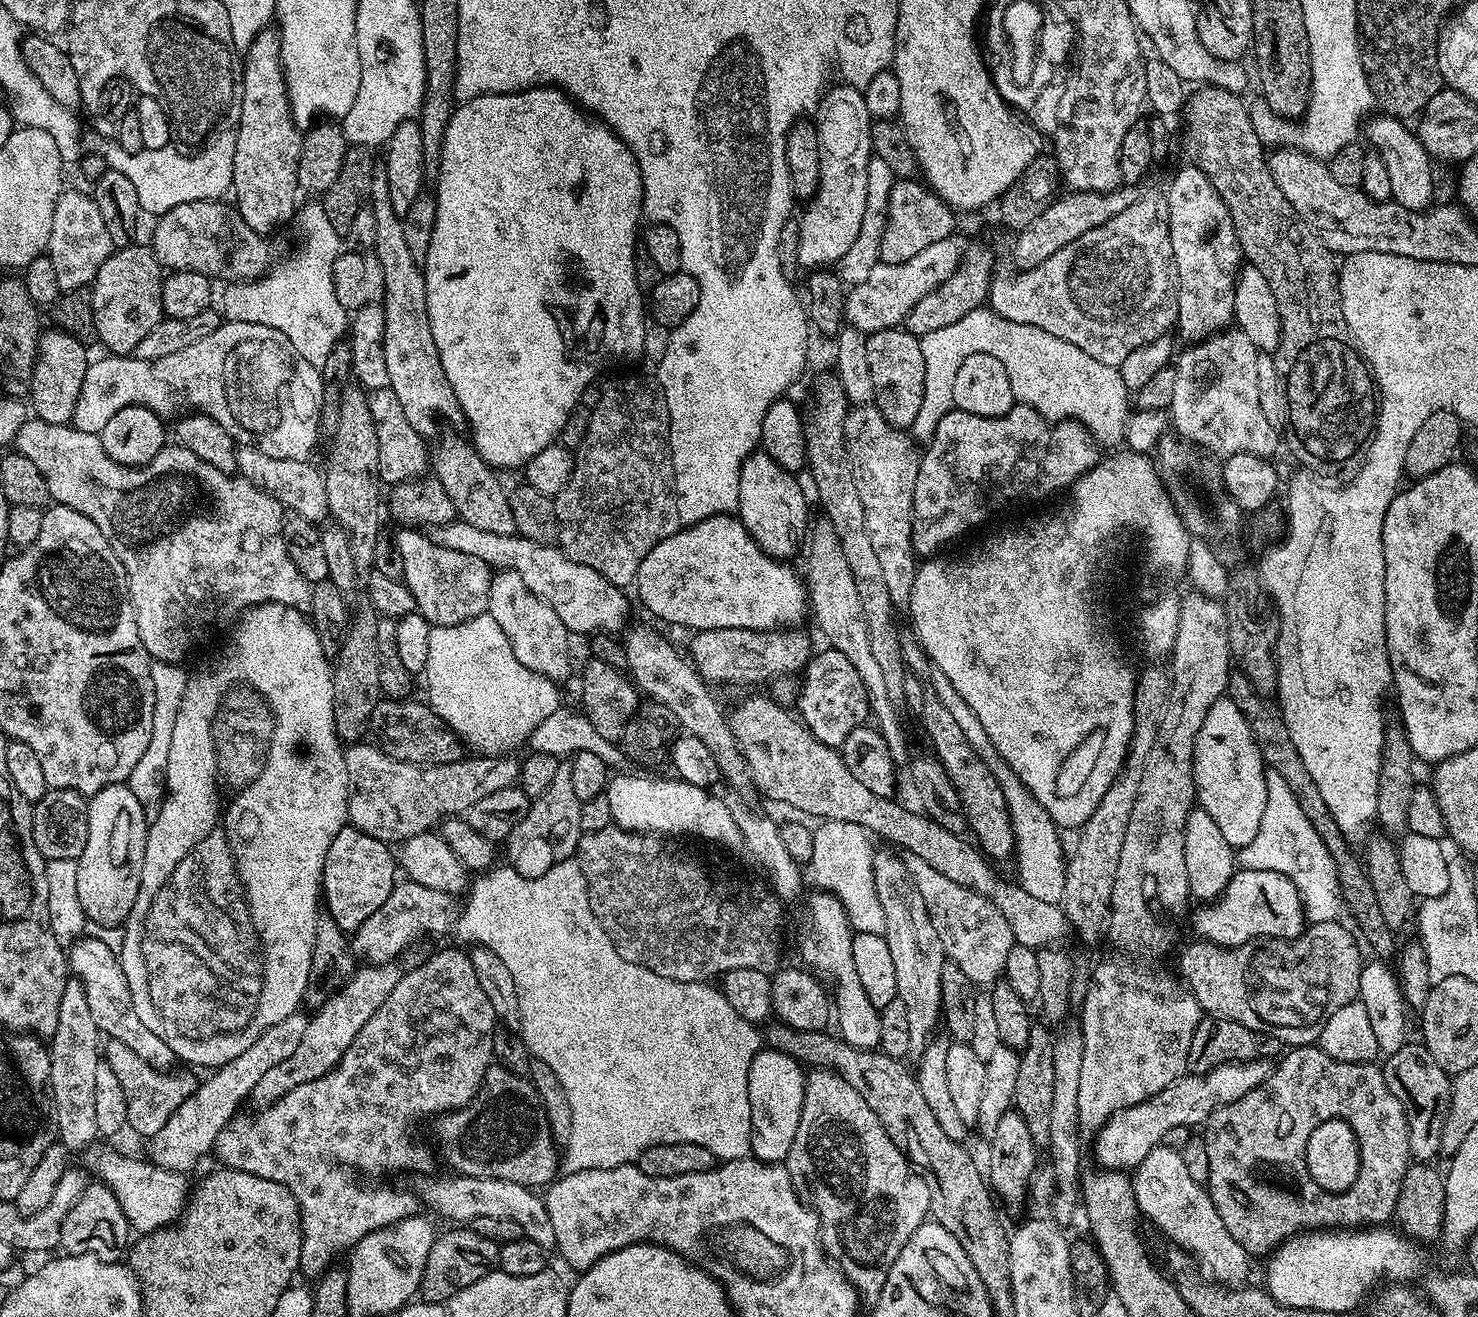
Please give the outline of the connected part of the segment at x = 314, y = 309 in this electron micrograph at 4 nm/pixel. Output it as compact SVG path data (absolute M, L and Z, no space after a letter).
M320 202L301 203L294 220L300 223L300 236L304 239L300 249L289 260L269 267L256 280L229 283L225 287L228 289L224 292L222 316L224 320L269 324L274 330L282 330L282 334L294 342L294 350L298 350L310 366L323 369L326 358L330 358L330 350L345 339L350 328L349 313L342 302L338 302L338 294L334 294L332 277L334 262L342 251L342 234L334 230Z

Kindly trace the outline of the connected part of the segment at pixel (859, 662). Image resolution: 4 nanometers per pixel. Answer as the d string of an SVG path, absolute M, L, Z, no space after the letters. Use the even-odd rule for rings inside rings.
M826 518L813 523L810 528L808 544L808 576L806 572L806 591L810 601L811 615L816 615L816 624L822 635L828 639L831 647L838 649L858 670L858 678L862 678L862 686L868 695L868 711L874 721L876 731L882 734L886 746L897 766L909 763L910 751L904 738L904 730L900 726L900 718L896 714L893 697L886 690L886 678L882 674L878 661L870 651L870 634L866 630L866 618L862 610L862 602L858 598L858 586L854 586L854 574L850 574L850 565L846 563L846 554L842 554L842 542L834 530L834 526Z

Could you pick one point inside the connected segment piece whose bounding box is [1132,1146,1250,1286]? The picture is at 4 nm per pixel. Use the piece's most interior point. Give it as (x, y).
(1165, 1194)

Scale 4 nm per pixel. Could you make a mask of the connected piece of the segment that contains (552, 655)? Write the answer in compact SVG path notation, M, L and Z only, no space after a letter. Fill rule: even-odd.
M500 570L493 575L486 612L494 618L494 622L498 622L498 626L502 626L502 634L506 634L518 662L553 682L567 678L569 630L562 618L554 614L552 607L541 596L534 594L516 572Z

